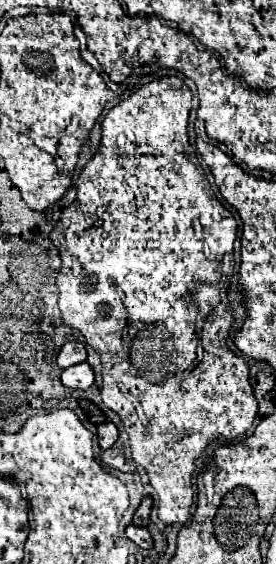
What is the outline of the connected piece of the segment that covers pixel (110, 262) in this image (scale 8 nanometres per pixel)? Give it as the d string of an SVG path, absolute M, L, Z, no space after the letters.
M168 76L168 78L160 78L160 80L154 80L146 86L142 86L130 98L123 100L106 114L106 118L102 122L102 146L100 146L98 154L92 156L92 160L86 164L86 168L78 176L78 180L76 180L78 198L74 204L64 208L62 218L58 220L54 230L50 232L50 240L58 248L60 258L62 258L62 270L60 270L60 278L58 278L58 288L60 288L58 304L60 304L62 322L66 326L80 330L82 336L86 338L86 344L92 346L102 358L102 366L104 366L104 370L102 370L102 378L104 378L102 402L120 416L124 430L130 436L132 458L136 464L144 466L144 470L148 472L152 488L158 492L158 498L160 498L158 518L166 524L176 524L176 522L186 524L190 518L192 504L194 504L192 470L194 470L196 460L206 450L206 446L216 442L218 438L220 440L234 440L234 438L242 436L252 426L252 422L256 418L258 404L254 400L252 384L248 380L246 360L238 358L226 346L226 338L230 334L232 320L234 320L230 316L230 310L226 308L228 300L220 298L217 306L212 305L212 303L202 305L201 292L204 284L212 284L212 282L218 282L222 278L218 262L224 254L230 254L234 248L236 220L220 204L220 200L214 198L214 192L206 180L202 166L192 160L192 146L189 143L187 132L190 108L192 108L192 92L188 86L184 86L184 82L174 82L174 78L176 76Z

